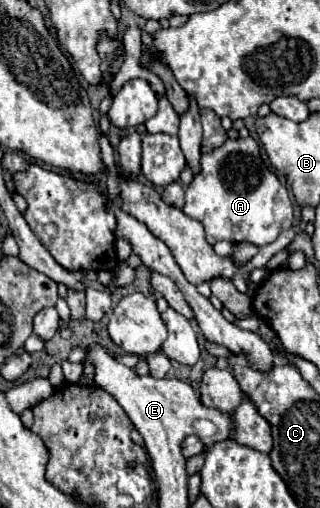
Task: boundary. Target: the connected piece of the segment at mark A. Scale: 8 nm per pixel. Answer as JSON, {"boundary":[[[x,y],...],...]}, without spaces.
{"boundary":[[[254,138],[228,140],[224,142],[224,146],[216,148],[212,154],[204,154],[200,164],[202,164],[200,174],[196,174],[190,186],[186,188],[186,206],[182,208],[182,212],[204,224],[206,240],[210,244],[216,244],[218,240],[230,240],[232,244],[248,240],[256,246],[264,246],[274,242],[280,232],[292,226],[292,204],[288,198],[288,190],[262,162],[260,148]]]}

